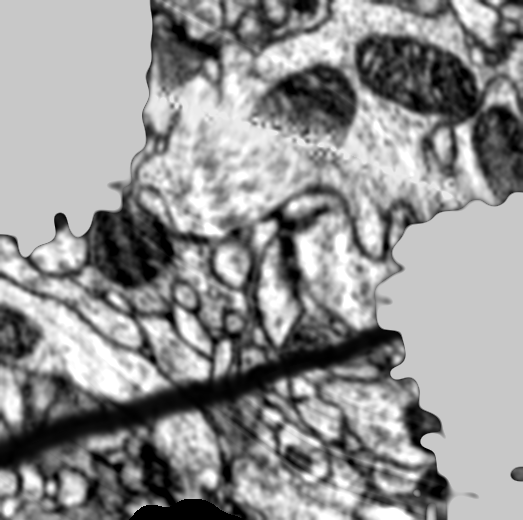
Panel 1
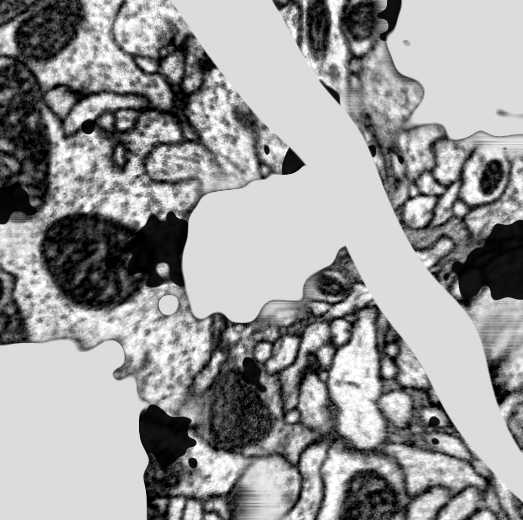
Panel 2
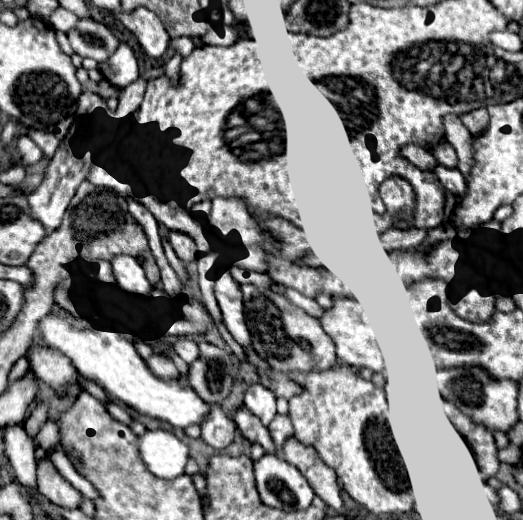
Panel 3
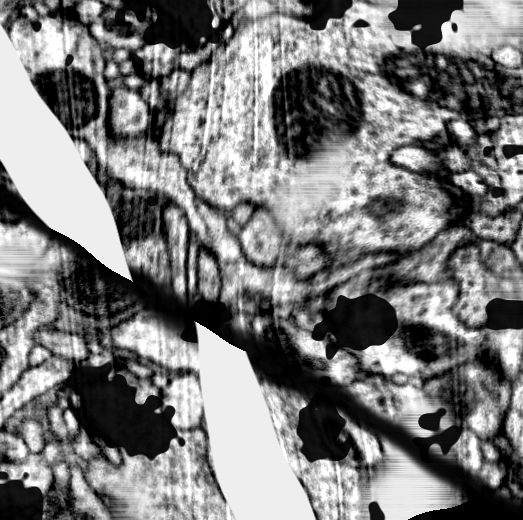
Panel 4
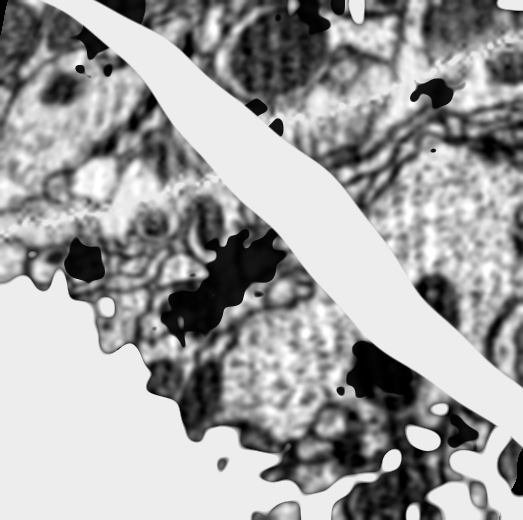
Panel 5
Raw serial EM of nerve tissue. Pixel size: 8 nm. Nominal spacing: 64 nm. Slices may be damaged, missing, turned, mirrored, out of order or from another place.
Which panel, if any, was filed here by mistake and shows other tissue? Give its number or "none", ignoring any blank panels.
none

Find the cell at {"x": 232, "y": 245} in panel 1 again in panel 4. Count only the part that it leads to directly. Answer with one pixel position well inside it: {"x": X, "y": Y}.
{"x": 209, "y": 280}

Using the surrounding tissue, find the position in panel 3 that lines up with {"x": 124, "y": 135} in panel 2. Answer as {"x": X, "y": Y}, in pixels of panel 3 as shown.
{"x": 438, "y": 169}

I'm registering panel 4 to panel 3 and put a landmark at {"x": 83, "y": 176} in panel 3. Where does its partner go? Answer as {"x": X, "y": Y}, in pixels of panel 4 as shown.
{"x": 117, "y": 172}

